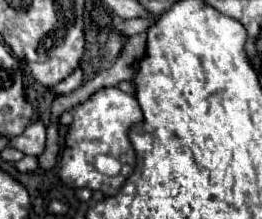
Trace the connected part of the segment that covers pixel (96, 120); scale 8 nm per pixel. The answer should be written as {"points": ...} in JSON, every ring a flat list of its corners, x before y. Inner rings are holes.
{"points":[[101,88,89,100,85,100,83,104,73,106,69,112,73,116,73,124,67,130,65,150,61,154,61,164,59,164,61,180,69,188,101,190,105,196,117,194,121,190,123,182,135,170,135,150,133,150,133,146,129,142,129,136,127,136,129,126,133,126,133,122,143,120,143,114,141,114,141,108,139,108,135,96,125,94,119,88],[97,154,109,154,109,156,117,158,123,164,121,172,115,178,103,176,93,166,93,158]]}

